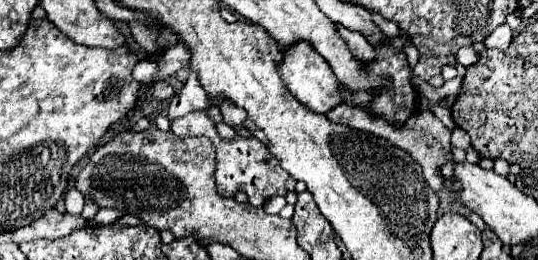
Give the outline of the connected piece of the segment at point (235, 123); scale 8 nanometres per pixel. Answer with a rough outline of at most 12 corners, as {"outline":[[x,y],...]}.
{"outline":[[227,99],[217,107],[223,121],[231,127],[243,127],[247,113]]}

